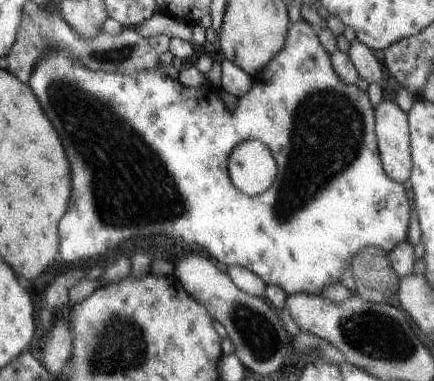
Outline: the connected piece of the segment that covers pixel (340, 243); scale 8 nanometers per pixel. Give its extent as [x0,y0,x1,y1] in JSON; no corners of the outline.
[29,21,413,296]

